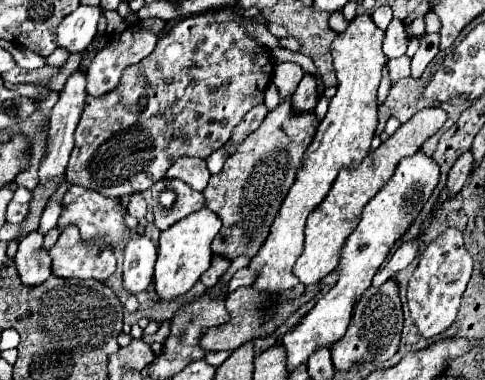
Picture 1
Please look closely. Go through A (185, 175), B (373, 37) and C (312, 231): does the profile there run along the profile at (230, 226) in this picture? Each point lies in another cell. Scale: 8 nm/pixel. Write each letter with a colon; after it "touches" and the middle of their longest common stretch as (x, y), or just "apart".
A: touches (207, 184)
B: touches (287, 192)
C: apart

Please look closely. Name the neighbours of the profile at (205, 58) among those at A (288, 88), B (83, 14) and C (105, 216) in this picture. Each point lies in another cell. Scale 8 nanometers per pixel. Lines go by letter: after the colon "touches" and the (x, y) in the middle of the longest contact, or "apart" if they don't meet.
A: touches (272, 73)
B: apart
C: touches (97, 191)

